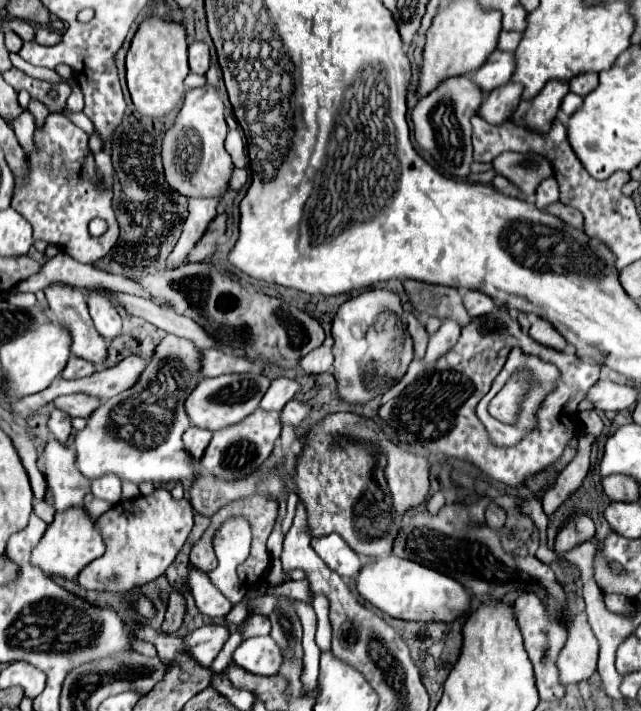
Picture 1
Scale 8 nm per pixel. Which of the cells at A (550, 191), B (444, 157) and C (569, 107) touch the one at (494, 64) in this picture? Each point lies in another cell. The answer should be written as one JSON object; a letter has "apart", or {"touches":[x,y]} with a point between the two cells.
{"A":"apart","B":{"touches":[476,84]},"C":"apart"}

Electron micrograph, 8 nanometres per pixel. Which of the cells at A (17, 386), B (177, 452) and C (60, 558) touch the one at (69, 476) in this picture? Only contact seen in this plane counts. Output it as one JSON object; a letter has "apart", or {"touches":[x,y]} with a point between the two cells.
{"A":"apart","B":{"touches":[77,467]},"C":{"touches":[69,509]}}

